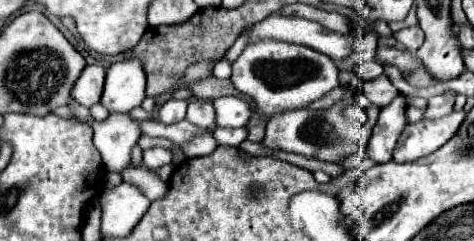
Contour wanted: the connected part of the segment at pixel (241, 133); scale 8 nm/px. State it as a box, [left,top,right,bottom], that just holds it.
[212,127,248,147]

